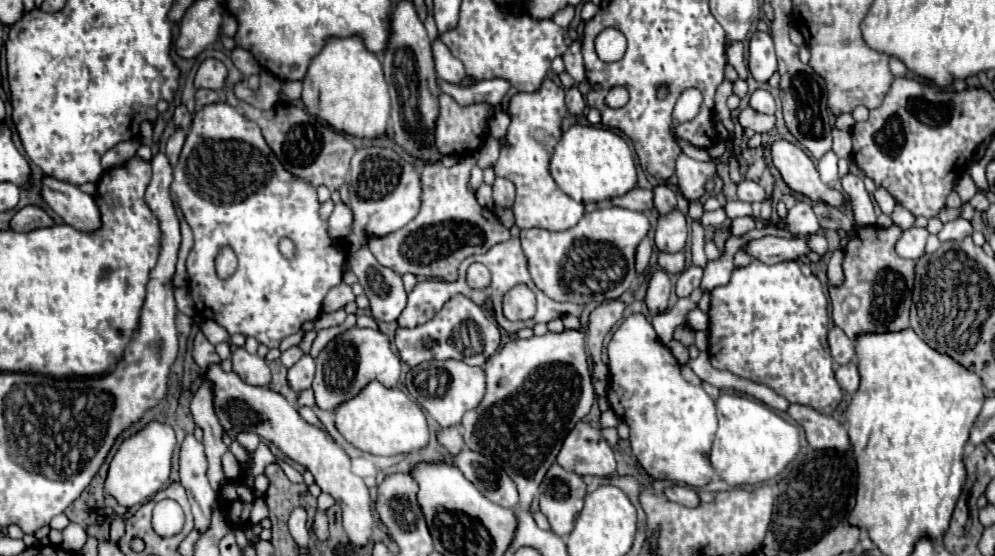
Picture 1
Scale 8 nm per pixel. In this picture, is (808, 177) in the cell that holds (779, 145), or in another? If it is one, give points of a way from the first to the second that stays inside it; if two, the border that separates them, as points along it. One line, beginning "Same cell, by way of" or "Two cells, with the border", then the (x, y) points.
Same cell, by way of (795, 162)

